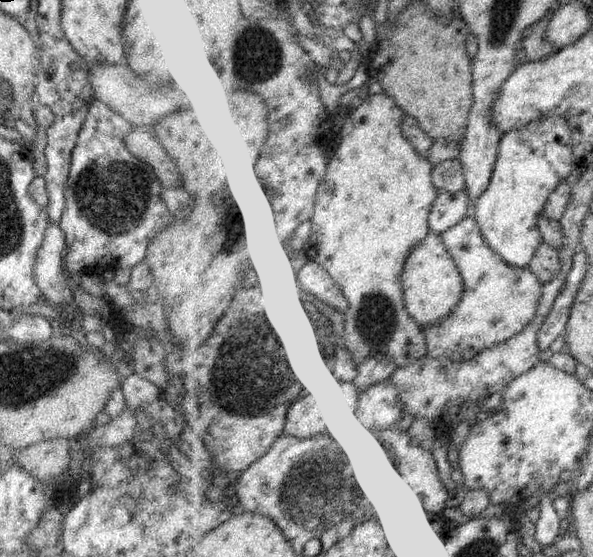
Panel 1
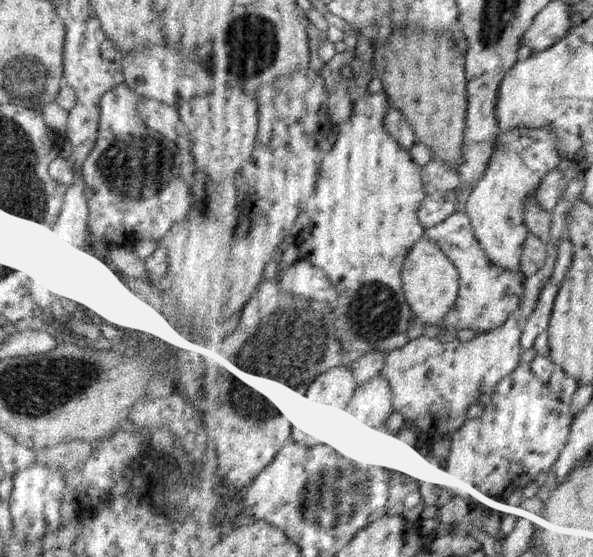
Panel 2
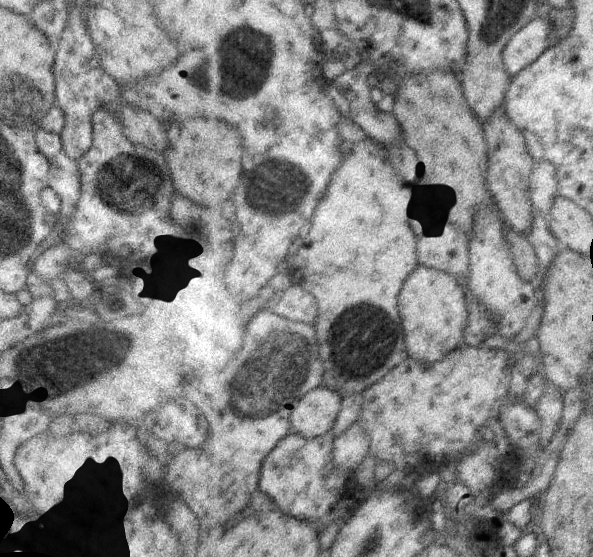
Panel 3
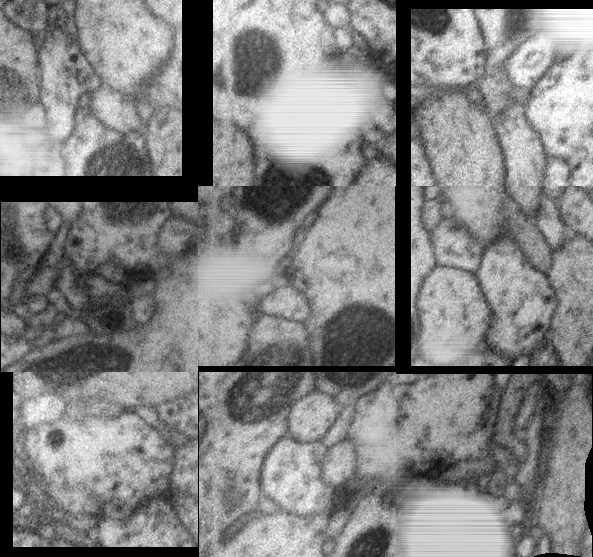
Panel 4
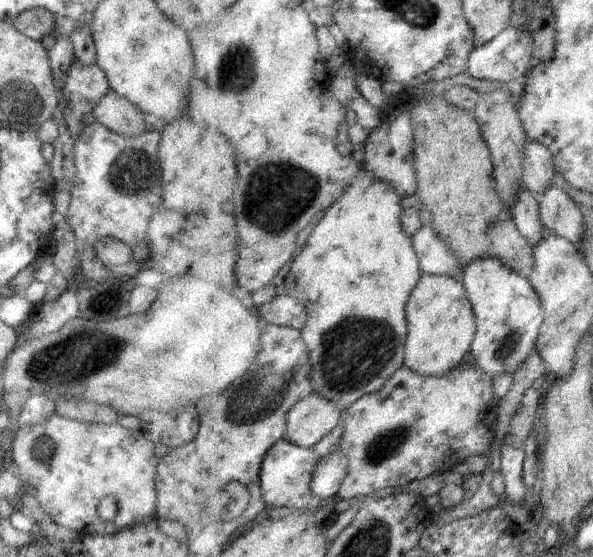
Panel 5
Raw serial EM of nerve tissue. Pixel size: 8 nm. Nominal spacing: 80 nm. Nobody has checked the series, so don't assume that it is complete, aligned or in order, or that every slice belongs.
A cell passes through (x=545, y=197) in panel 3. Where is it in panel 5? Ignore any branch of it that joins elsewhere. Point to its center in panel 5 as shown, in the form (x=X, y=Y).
(x=539, y=168)

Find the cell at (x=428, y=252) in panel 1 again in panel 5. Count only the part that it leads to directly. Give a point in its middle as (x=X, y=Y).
(x=442, y=325)

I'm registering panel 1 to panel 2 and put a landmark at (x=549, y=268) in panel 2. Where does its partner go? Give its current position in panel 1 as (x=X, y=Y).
(x=560, y=273)

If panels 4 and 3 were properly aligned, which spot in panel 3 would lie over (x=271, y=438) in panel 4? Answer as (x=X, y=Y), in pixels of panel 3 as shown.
(x=270, y=438)

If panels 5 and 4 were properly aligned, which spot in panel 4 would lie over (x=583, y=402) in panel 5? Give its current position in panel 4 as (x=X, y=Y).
(x=582, y=404)

